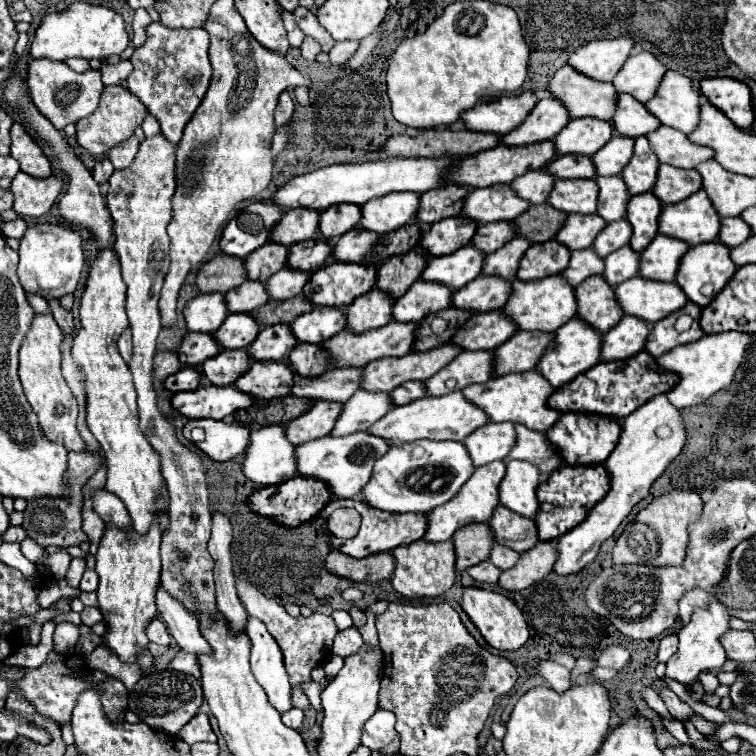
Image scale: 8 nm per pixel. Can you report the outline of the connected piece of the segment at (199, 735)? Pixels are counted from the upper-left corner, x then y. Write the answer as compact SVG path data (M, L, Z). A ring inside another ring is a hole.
M197 712L197 716L193 716L179 732L179 738L185 740L187 744L195 744L195 742L217 742L217 736L211 730L209 718L205 712Z

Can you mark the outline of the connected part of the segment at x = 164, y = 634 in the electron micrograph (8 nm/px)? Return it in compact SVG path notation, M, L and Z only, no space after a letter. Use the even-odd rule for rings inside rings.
M153 620L147 628L147 638L159 646L169 646L171 644L171 636L165 628L165 624L161 620Z

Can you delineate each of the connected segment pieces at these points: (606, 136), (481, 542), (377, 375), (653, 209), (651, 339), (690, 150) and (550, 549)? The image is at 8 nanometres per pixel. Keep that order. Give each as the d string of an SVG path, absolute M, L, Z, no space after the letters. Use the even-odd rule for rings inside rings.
M571 120L553 140L557 156L565 154L581 154L593 156L599 148L603 148L613 136L613 126L603 120Z
M467 524L453 534L455 546L455 568L467 570L489 556L489 548L493 546L493 534L487 524Z
M445 344L429 352L409 352L401 358L375 360L363 366L361 388L367 392L391 392L409 380L427 380L445 368L461 352L455 344Z
M651 192L647 194L637 194L629 198L627 204L627 220L633 228L633 236L629 240L629 246L635 252L643 252L649 242L655 238L657 234L657 224L659 224L659 200L655 200L655 196Z
M687 302L679 312L673 312L673 316L667 316L663 318L661 322L653 324L649 336L647 336L647 342L645 342L645 352L651 354L653 358L659 358L661 354L669 352L671 348L679 346L679 344L689 344L689 342L695 342L703 336L703 330L699 326L699 316L701 316L701 308L693 302ZM681 314L689 314L693 318L693 326L687 330L687 332L677 332L673 328L677 316Z
M659 126L657 130L645 136L657 160L663 164L671 164L675 168L695 168L697 164L713 158L713 152L709 152L709 148L689 144L689 138L683 132L677 132L669 126Z
M537 542L531 550L523 552L513 568L499 576L499 586L509 592L519 592L529 588L531 584L539 582L553 570L557 550L557 542Z

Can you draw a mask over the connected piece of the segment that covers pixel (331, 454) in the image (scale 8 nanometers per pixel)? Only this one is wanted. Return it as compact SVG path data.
M367 432L349 434L349 436L325 436L311 440L307 444L301 444L295 448L295 462L297 462L297 474L303 478L315 478L321 480L331 496L335 498L361 498L361 488L365 486L365 480L369 480L373 472L373 460L377 456L383 456L389 450L389 444L385 440L377 440L377 436L369 436Z

